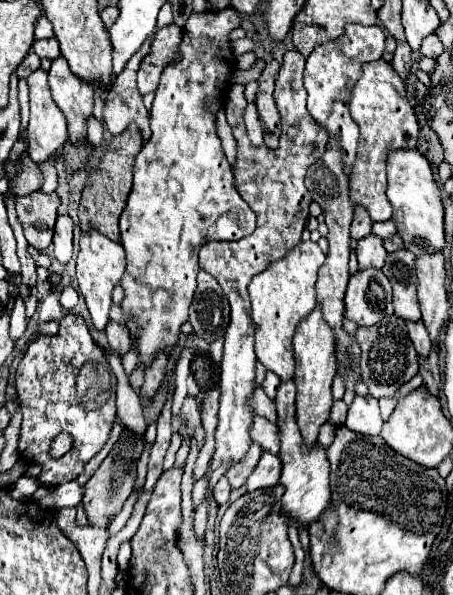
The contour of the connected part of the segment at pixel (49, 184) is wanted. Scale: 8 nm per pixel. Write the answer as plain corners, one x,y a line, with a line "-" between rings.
48,158
46,162
42,162
40,168
42,168
42,174
44,174
44,186
42,186
42,190
46,190
48,194
52,194
56,190
56,178
58,178
52,158

